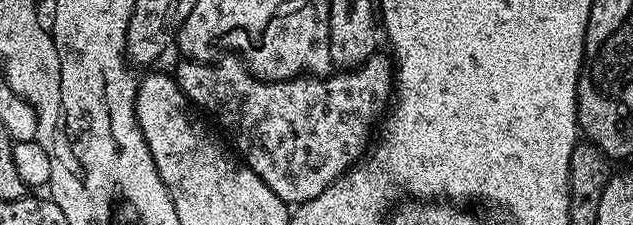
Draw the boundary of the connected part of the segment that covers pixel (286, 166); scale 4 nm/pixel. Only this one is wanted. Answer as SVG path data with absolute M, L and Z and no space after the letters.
M228 54L208 63L181 61L175 78L190 104L202 107L206 116L214 115L233 138L244 166L251 168L275 197L296 205L319 197L366 154L369 134L374 134L395 94L395 64L384 54L373 55L352 70L278 83L257 78L236 55Z

